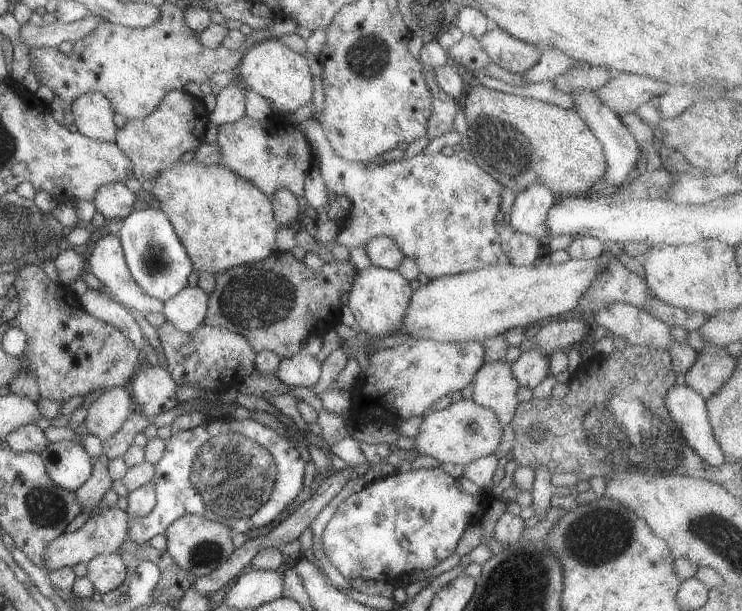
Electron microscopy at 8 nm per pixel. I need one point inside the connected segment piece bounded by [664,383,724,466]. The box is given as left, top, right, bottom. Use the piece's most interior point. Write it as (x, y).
(687, 408)

